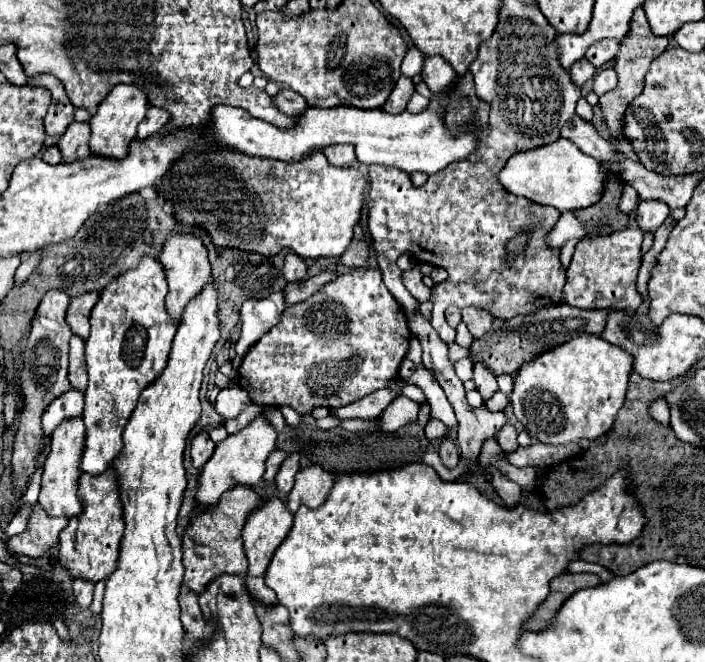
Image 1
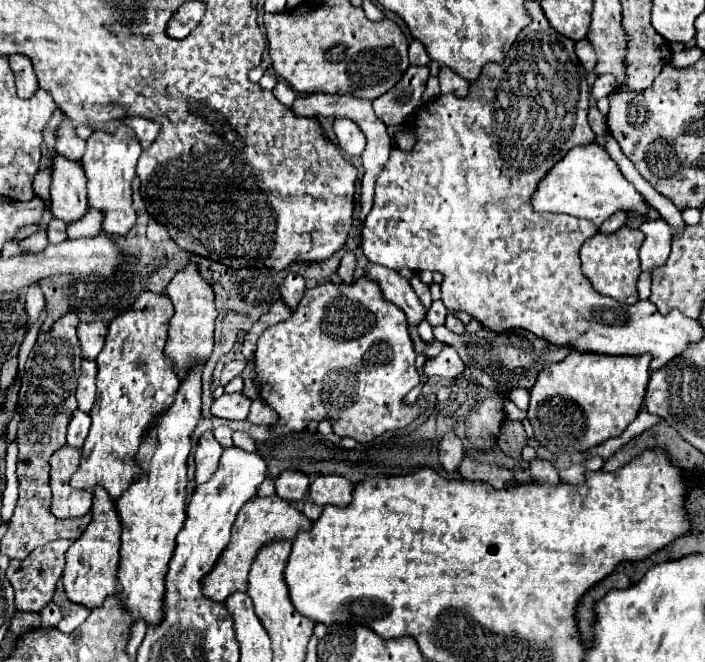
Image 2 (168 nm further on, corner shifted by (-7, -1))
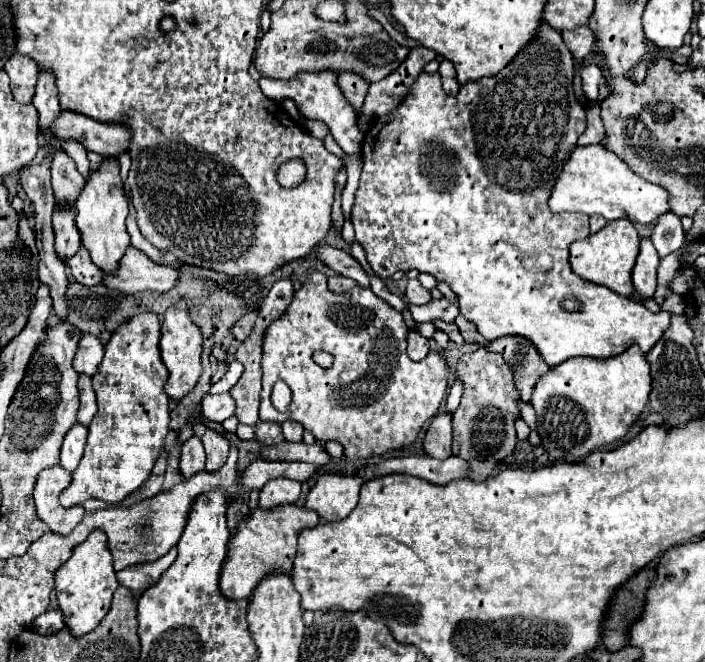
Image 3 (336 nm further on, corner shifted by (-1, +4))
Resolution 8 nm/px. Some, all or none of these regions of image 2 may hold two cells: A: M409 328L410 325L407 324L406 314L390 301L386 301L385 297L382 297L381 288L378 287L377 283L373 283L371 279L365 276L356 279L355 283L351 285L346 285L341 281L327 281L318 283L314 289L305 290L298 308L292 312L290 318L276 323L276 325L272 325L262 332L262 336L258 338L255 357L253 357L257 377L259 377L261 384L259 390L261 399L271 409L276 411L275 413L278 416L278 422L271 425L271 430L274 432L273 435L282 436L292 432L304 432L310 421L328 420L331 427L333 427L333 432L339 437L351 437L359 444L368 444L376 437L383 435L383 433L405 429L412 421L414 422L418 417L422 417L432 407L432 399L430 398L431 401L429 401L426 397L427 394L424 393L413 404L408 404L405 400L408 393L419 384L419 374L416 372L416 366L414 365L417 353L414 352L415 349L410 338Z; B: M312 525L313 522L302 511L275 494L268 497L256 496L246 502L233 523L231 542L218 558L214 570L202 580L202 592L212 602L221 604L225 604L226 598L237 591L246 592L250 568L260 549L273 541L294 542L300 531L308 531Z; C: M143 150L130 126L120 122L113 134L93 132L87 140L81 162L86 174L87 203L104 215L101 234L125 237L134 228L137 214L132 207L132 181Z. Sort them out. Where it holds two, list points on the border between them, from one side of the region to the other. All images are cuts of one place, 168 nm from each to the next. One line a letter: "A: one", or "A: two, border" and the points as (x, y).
A: one
B: one
C: one

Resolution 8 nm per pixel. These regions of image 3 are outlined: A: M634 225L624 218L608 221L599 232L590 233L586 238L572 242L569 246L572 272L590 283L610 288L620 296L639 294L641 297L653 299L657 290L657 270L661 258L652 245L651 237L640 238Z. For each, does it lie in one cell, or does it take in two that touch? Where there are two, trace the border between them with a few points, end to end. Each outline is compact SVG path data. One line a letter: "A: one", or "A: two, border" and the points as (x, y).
A: two, border (641, 238), (631, 272), (631, 282), (635, 293)

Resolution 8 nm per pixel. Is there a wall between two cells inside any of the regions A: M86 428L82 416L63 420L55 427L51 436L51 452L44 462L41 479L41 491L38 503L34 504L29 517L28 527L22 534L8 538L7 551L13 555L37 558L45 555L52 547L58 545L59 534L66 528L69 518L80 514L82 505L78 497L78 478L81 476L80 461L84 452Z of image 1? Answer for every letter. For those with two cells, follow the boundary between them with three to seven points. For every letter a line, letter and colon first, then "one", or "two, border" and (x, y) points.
A: two, border (38, 502), (48, 515), (65, 516), (68, 518)

